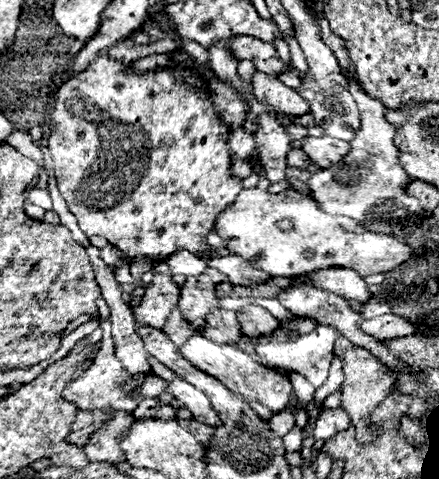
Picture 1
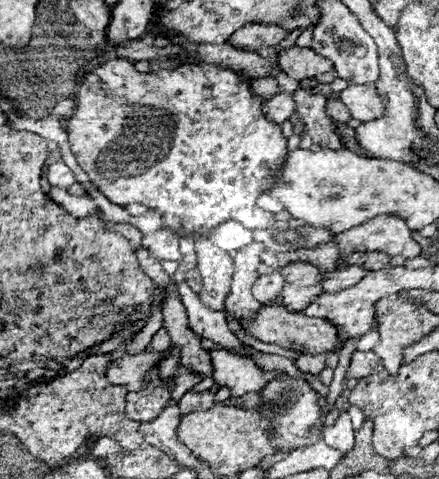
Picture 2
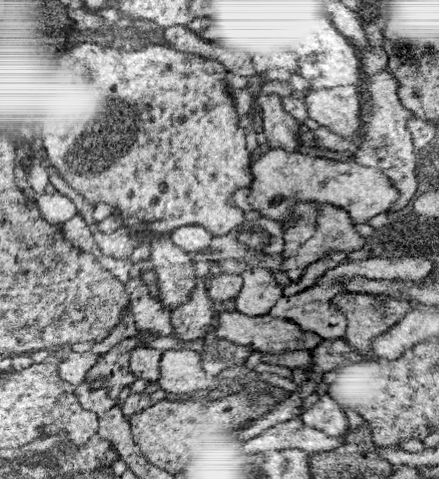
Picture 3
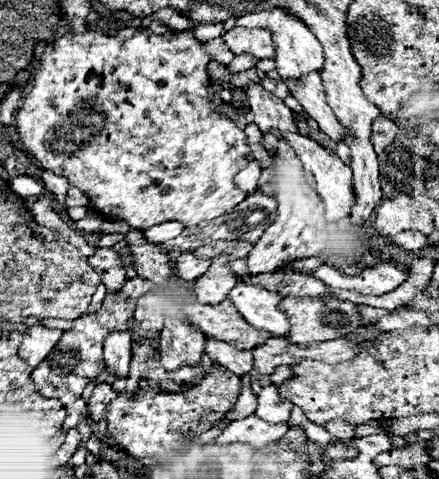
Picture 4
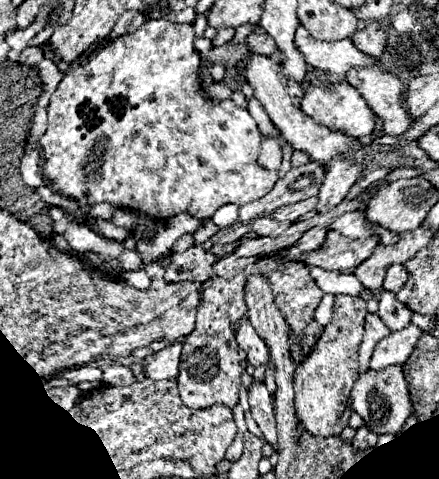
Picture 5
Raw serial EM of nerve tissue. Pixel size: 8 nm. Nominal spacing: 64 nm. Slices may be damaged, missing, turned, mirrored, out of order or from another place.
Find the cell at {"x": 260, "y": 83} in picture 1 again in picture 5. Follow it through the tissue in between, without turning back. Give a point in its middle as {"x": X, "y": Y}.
{"x": 234, "y": 10}

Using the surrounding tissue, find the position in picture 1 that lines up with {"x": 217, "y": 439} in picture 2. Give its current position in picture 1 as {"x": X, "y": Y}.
{"x": 170, "y": 460}

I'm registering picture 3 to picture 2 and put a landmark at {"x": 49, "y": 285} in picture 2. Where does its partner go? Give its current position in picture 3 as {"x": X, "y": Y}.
{"x": 21, "y": 284}

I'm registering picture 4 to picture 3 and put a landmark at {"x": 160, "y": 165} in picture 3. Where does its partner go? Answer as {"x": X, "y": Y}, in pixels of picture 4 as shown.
{"x": 135, "y": 164}

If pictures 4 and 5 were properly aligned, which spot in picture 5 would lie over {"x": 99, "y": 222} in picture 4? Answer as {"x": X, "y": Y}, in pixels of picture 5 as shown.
{"x": 159, "y": 232}

